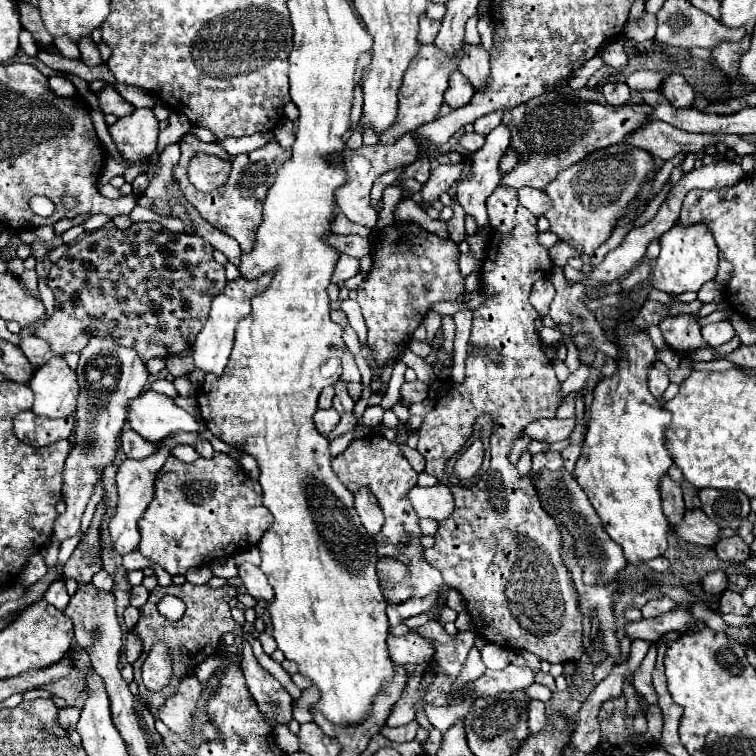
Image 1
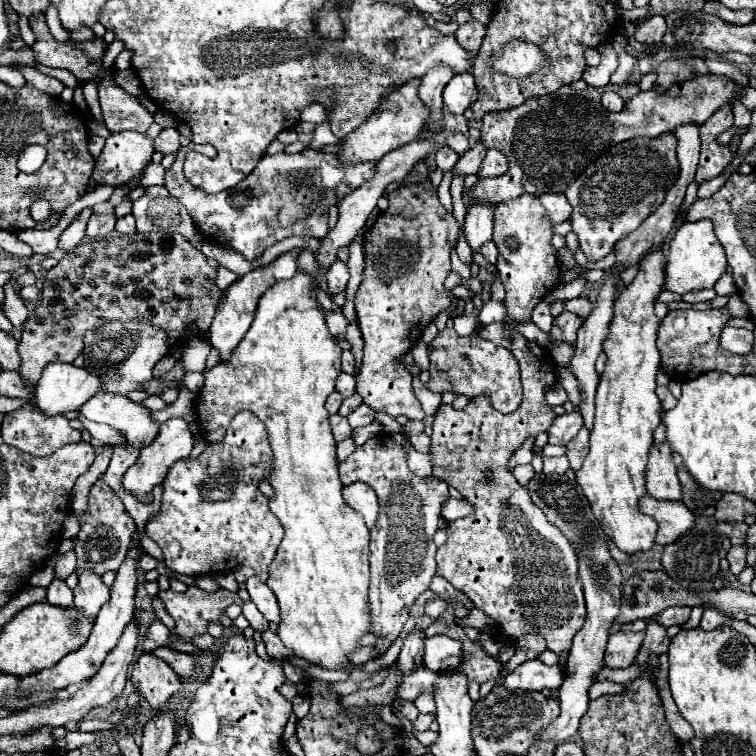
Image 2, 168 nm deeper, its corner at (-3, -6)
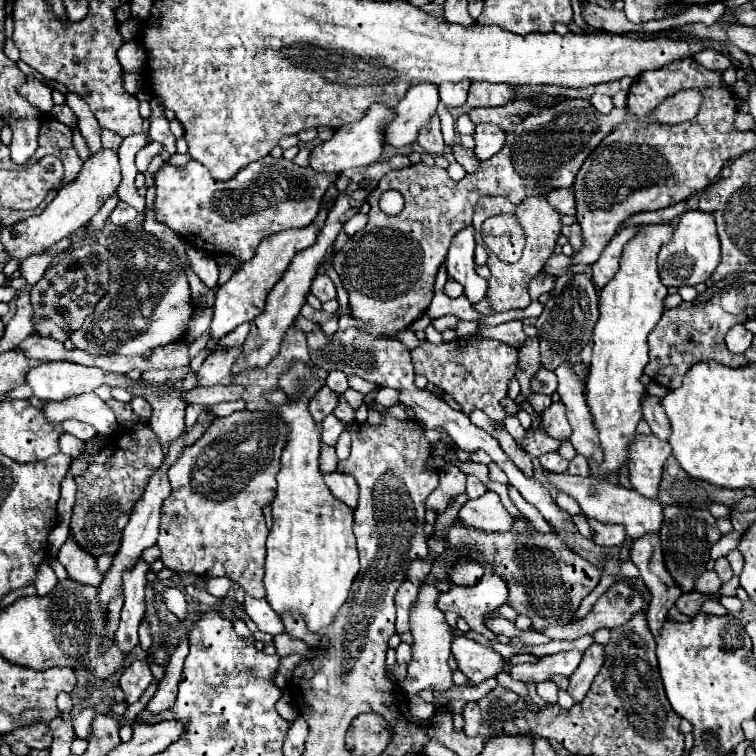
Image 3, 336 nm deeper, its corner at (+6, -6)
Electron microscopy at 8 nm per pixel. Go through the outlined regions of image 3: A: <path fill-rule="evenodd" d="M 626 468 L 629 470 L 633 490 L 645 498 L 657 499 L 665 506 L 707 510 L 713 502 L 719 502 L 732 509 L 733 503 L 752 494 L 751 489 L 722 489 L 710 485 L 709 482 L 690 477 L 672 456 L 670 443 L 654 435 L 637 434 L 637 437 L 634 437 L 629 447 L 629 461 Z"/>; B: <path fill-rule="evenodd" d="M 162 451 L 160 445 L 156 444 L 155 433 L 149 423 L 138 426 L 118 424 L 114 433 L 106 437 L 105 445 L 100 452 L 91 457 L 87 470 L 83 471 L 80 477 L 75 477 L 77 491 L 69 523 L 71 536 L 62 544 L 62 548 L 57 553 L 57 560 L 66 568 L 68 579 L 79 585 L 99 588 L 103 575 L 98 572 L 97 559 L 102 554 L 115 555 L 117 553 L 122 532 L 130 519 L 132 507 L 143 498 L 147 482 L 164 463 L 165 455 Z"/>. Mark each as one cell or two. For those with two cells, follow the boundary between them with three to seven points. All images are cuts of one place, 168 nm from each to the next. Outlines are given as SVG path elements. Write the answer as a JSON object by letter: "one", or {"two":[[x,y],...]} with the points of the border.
{"A":{"two":[[671,455],[665,460],[662,467],[657,498]]},"B":{"two":[[70,536],[81,549],[96,559]]}}

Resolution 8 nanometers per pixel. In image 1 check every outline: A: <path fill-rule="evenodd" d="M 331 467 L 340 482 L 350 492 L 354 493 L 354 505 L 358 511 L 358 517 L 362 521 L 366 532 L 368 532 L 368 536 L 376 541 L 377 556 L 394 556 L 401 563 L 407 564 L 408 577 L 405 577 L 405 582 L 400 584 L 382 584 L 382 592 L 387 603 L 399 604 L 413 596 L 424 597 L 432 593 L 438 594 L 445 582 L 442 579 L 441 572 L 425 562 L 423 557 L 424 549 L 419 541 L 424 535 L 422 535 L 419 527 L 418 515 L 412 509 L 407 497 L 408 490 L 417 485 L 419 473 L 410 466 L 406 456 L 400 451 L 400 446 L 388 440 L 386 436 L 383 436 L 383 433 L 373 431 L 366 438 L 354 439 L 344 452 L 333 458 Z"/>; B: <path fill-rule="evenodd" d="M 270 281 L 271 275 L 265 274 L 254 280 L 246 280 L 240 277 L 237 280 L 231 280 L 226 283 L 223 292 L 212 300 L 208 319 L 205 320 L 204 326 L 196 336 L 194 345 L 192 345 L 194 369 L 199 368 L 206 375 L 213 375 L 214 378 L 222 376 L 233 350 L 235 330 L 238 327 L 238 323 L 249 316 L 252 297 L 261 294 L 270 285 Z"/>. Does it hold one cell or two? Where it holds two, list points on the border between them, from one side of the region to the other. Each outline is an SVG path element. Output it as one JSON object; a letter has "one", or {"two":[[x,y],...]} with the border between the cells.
{"A":{"two":[[354,493],[361,487],[368,488],[375,497],[384,516],[380,531],[373,537]]},"B":"one"}

